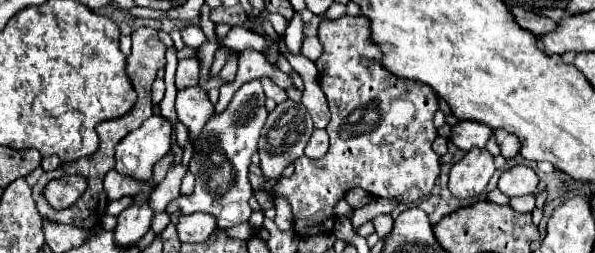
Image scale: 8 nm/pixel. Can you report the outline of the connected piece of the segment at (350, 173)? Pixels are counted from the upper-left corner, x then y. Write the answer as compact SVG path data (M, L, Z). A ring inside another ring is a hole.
M342 16L336 20L322 18L318 28L318 40L322 42L322 56L316 60L320 72L320 88L328 98L332 120L326 128L330 134L330 150L320 160L310 160L300 156L294 162L294 174L290 178L280 178L276 184L276 194L288 198L294 212L294 232L298 236L326 234L334 228L334 204L344 198L344 194L360 186L372 196L380 198L398 198L402 202L414 202L430 194L438 174L440 174L440 156L432 150L432 142L438 132L434 126L434 114L440 108L436 92L414 80L398 78L388 74L382 66L382 52L374 42L370 42L370 22L362 16Z

